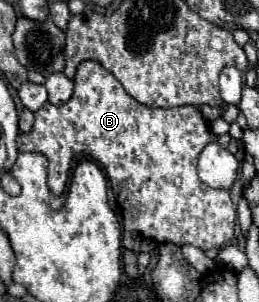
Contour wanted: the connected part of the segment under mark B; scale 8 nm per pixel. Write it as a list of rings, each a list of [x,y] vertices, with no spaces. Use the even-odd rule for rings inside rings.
[[[84,61],[76,71],[74,93],[70,101],[62,105],[44,103],[44,107],[40,107],[34,115],[36,123],[32,131],[18,135],[18,151],[40,151],[48,157],[48,187],[52,195],[62,195],[66,191],[72,165],[78,161],[78,157],[88,157],[100,163],[100,167],[104,167],[108,175],[116,201],[122,207],[122,243],[126,249],[132,249],[134,235],[140,235],[142,239],[152,239],[156,243],[174,243],[178,247],[190,243],[200,247],[202,251],[220,249],[222,245],[228,245],[234,237],[236,209],[228,191],[210,189],[198,179],[196,159],[208,143],[216,141],[210,123],[204,119],[198,107],[184,105],[174,109],[160,109],[142,105],[136,99],[132,99],[124,91],[122,83],[100,63]]]

